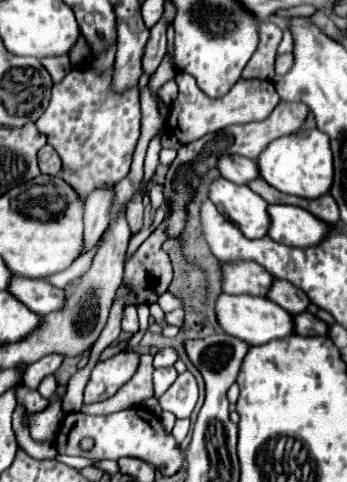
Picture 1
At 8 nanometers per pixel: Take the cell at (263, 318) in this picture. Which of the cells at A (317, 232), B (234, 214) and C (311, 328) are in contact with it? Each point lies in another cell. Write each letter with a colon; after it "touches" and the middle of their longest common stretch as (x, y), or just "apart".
A: apart
B: apart
C: touches (292, 324)

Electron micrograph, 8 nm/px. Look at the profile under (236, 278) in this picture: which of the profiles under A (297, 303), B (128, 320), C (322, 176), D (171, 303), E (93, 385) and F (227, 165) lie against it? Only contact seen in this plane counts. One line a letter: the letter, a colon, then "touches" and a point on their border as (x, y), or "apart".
A: touches (270, 287)
B: apart
C: apart
D: apart
E: apart
F: apart

